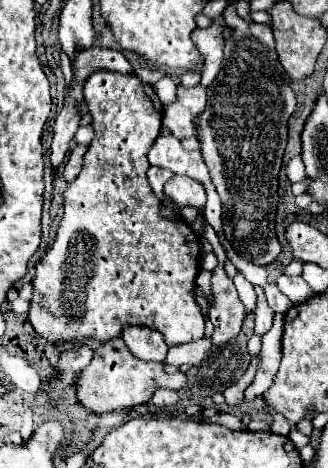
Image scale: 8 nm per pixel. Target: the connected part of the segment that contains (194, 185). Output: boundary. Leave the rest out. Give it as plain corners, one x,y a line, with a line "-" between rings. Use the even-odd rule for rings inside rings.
174,176
164,184
164,194
178,206
192,206
196,210
202,210
206,204
206,192
200,182
194,182
186,176

